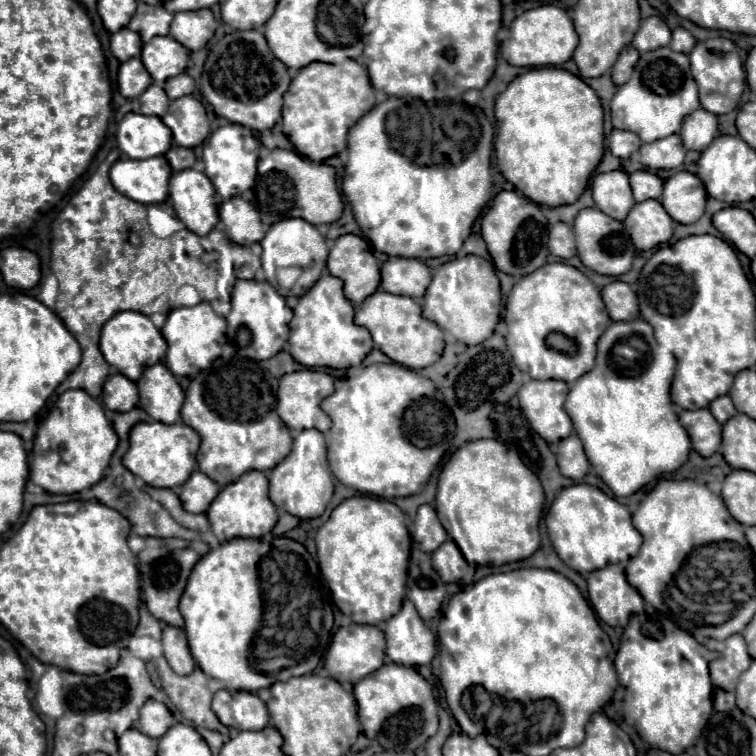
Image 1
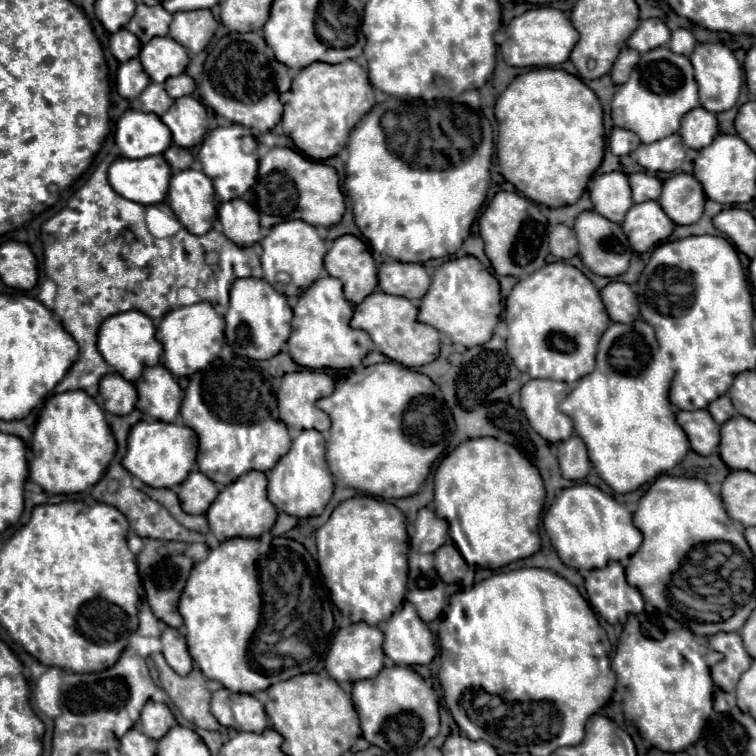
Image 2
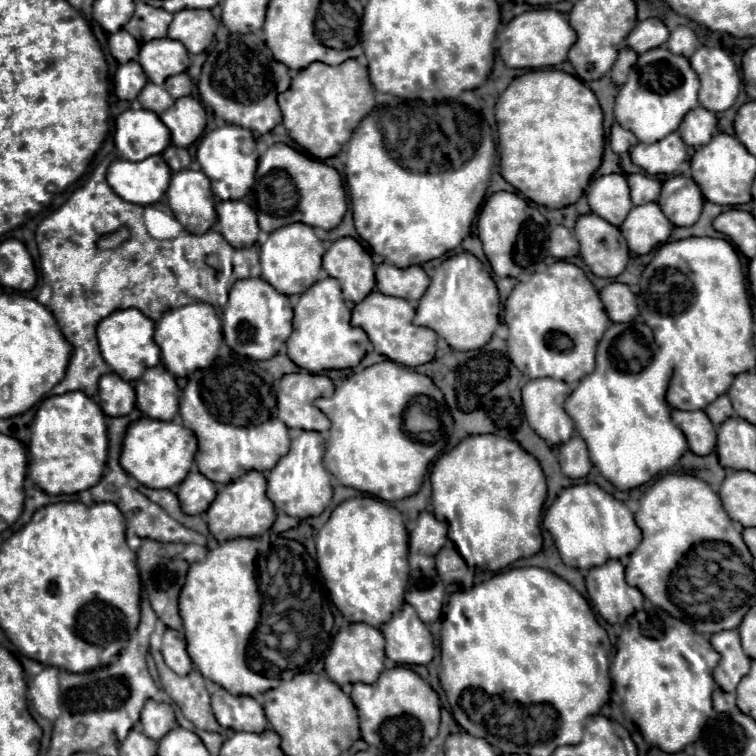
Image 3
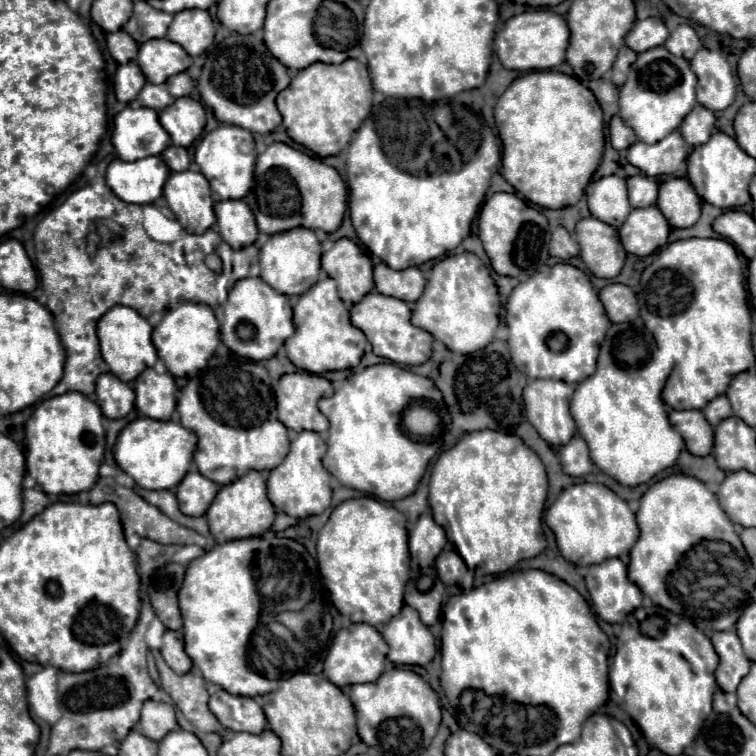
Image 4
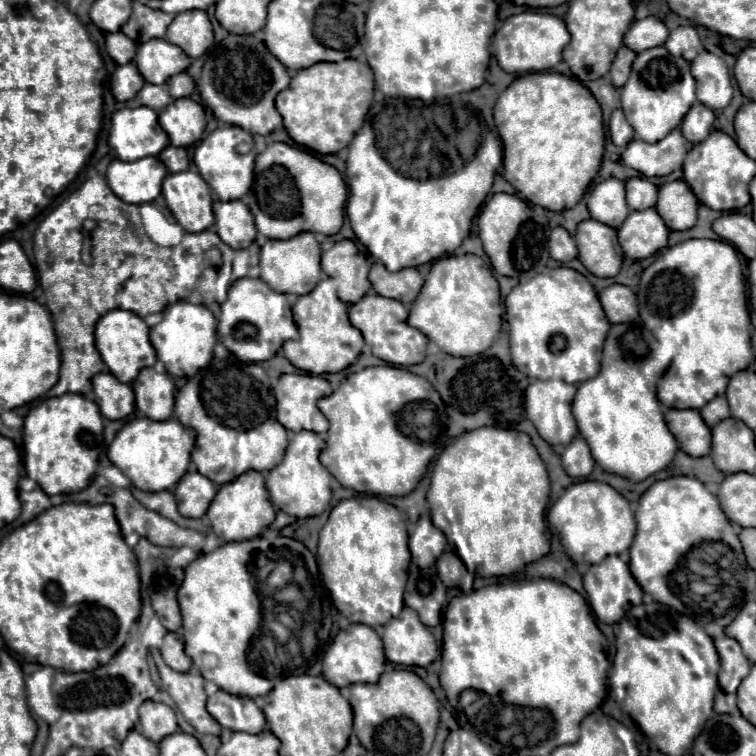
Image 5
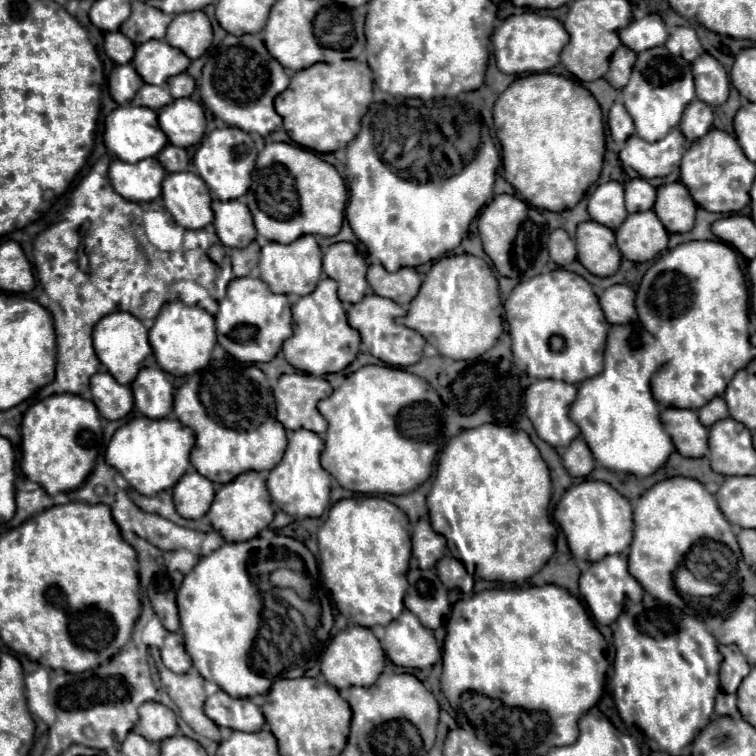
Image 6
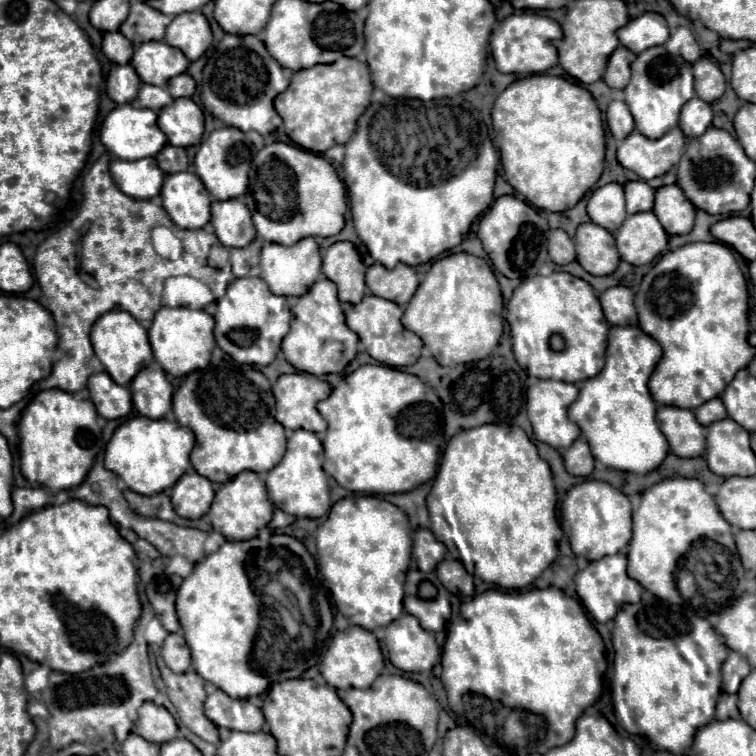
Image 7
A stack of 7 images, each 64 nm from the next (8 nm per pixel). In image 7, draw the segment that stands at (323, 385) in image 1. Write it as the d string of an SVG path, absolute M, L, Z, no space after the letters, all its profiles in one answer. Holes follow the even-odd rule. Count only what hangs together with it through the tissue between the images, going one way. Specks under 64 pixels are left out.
M284 374L278 378L278 382L272 386L272 394L276 398L276 420L288 428L288 430L310 430L310 432L324 432L326 430L326 420L320 416L316 410L316 404L324 398L328 398L332 392L330 384L324 380L318 380L316 376L308 374Z

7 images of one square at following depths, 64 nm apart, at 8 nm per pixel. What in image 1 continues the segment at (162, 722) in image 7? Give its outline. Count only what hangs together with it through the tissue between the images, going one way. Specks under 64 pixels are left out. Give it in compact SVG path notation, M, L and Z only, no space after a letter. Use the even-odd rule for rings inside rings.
M148 700L142 710L140 710L140 720L138 720L138 728L140 732L144 732L146 736L152 738L160 738L164 736L164 732L174 724L174 716L170 714L170 710L156 700Z

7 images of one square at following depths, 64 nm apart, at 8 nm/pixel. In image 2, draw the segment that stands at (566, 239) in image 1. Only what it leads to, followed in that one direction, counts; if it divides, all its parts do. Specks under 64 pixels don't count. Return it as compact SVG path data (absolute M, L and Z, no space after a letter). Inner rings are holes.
M564 224L552 226L552 230L550 230L550 254L560 258L560 260L568 260L568 258L578 254L578 242L576 242L576 234L572 228L568 228Z

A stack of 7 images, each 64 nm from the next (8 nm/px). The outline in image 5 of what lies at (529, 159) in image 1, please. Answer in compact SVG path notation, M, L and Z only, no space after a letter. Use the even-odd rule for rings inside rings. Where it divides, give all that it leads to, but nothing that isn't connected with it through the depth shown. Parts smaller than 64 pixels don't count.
M556 72L520 76L496 100L494 124L504 144L504 178L532 204L556 212L574 208L596 178L604 154L602 110L590 90Z

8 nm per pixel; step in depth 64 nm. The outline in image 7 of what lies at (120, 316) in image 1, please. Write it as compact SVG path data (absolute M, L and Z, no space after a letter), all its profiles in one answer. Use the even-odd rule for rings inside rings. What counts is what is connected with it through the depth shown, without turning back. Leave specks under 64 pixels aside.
M112 310L100 316L92 326L90 340L94 346L94 354L100 358L112 380L116 380L116 384L120 386L128 386L136 376L136 372L140 372L140 368L144 368L148 362L154 360L148 342L148 332L138 324L138 320L132 314L124 310Z

